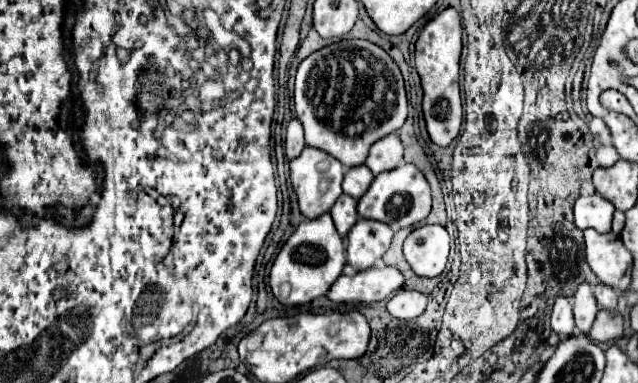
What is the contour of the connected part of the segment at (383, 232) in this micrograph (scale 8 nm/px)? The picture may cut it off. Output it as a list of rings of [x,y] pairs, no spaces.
[[[359,219],[355,227],[347,235],[347,263],[355,271],[365,271],[367,267],[373,267],[377,259],[385,255],[385,251],[391,245],[393,231],[389,225],[383,225],[379,221],[363,221]]]

